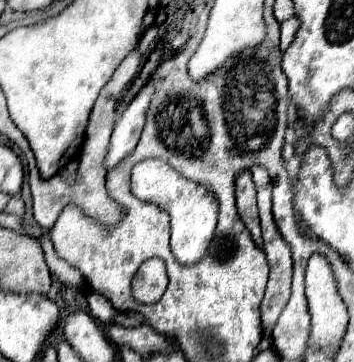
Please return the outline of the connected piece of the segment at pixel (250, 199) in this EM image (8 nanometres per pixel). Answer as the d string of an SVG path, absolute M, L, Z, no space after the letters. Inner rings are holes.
M242 171L236 179L236 207L238 207L238 213L244 221L244 225L250 229L254 243L260 245L262 251L264 251L258 207L256 207L256 187L252 183L252 173L250 171Z

